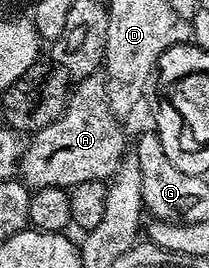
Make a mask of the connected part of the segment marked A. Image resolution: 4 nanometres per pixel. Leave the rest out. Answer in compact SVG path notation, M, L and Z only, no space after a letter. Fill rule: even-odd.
M93 75L75 82L68 94L64 113L50 127L31 134L29 143L20 154L18 173L25 185L33 190L42 187L71 187L87 181L107 182L119 168L125 156L121 122L108 107L106 91L100 93L104 77Z

